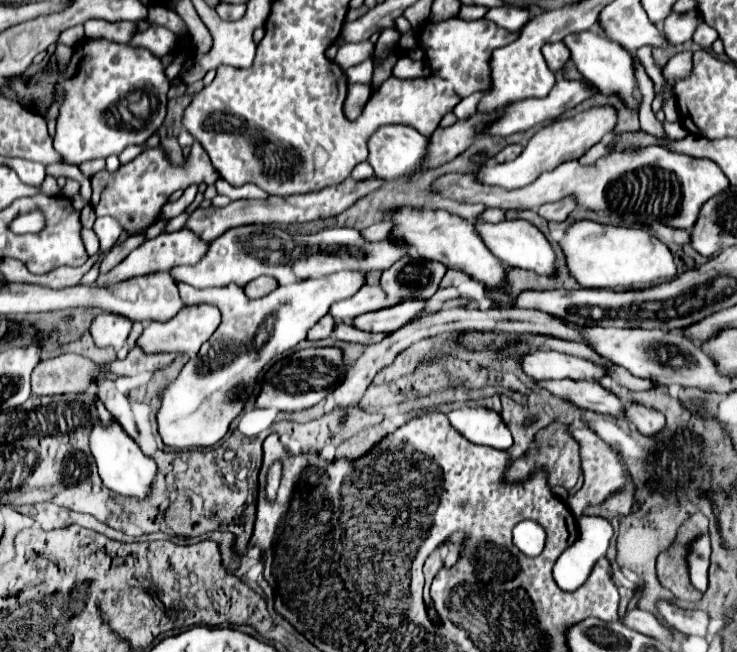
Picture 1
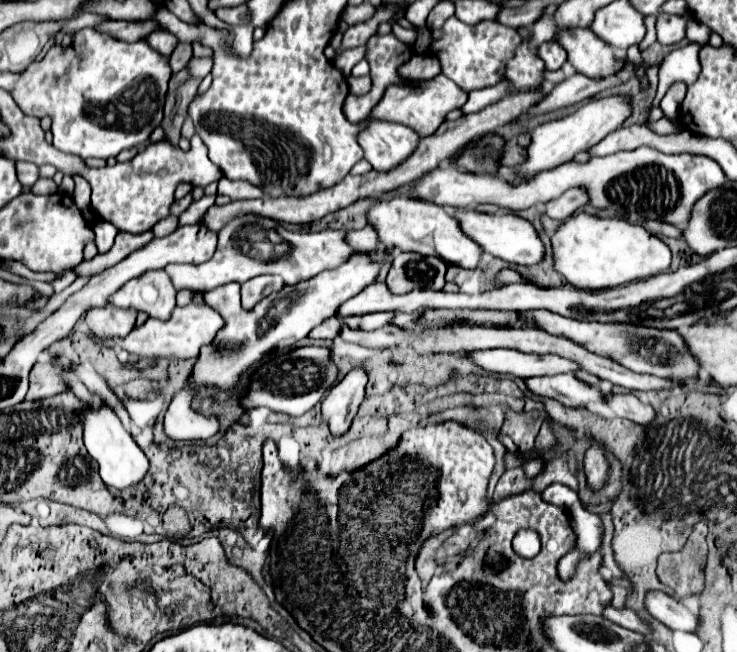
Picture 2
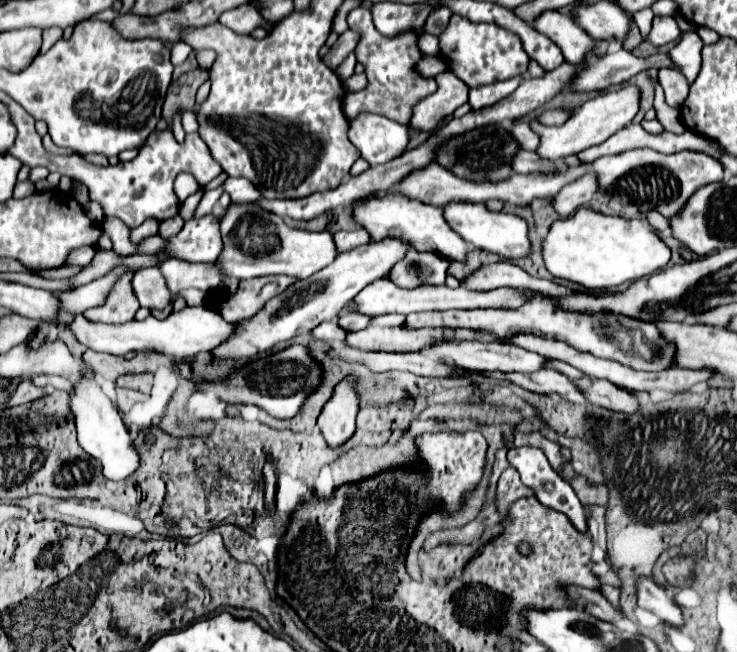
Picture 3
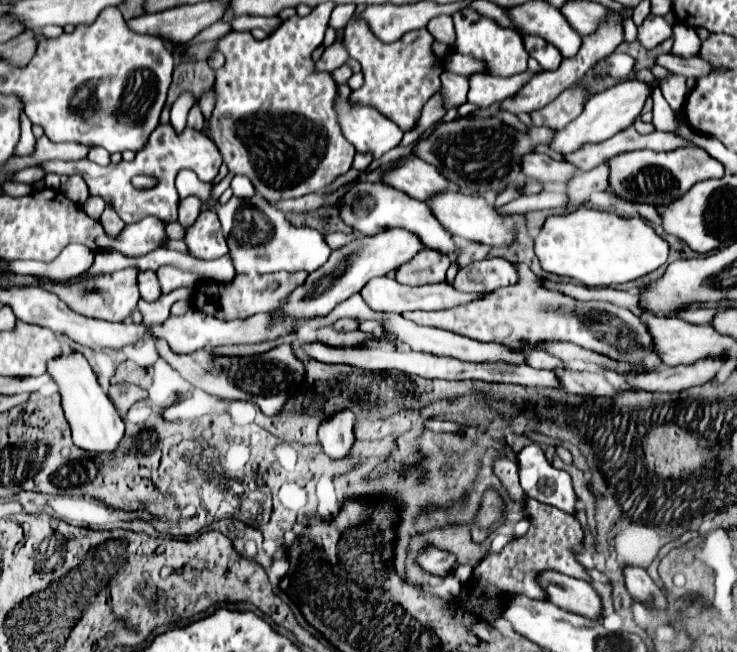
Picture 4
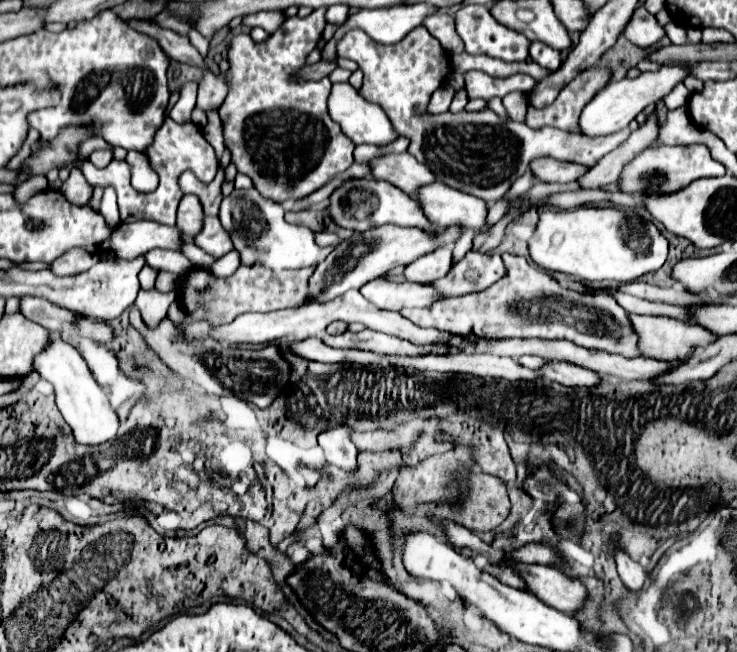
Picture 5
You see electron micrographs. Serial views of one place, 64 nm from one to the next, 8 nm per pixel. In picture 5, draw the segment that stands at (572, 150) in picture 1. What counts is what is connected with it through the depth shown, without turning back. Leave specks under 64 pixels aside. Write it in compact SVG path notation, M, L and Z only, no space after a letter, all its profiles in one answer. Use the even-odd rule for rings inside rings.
M680 64L674 66L660 66L656 72L642 72L638 78L624 78L618 82L610 82L604 90L600 90L582 110L580 116L580 130L586 136L602 136L602 134L614 134L626 128L648 104L656 104L662 100L670 90L684 82L688 76L688 68L680 68Z

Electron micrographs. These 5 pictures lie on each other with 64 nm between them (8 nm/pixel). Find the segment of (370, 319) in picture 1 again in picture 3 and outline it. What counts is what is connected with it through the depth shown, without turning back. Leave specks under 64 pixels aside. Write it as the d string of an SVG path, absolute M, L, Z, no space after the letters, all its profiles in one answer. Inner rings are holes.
M346 314L346 316L338 318L340 328L344 328L348 332L364 330L368 326L368 322L370 322L370 316L366 316L366 314Z

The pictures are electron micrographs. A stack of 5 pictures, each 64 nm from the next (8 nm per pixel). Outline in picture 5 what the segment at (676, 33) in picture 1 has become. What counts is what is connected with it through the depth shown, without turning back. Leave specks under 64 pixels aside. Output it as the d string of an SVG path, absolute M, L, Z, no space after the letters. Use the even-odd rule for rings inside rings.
M642 6L636 8L632 20L626 24L622 36L626 36L632 44L648 48L664 36L664 28L656 22L656 18Z

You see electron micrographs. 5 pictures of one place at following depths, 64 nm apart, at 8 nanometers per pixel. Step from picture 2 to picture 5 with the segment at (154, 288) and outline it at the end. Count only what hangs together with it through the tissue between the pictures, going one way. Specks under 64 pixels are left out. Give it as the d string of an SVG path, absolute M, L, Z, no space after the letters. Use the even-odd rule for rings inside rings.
M144 266L142 272L140 272L140 284L142 284L142 288L144 288L144 290L154 288L156 276L158 276L158 270L156 270L156 268L152 268L152 266Z

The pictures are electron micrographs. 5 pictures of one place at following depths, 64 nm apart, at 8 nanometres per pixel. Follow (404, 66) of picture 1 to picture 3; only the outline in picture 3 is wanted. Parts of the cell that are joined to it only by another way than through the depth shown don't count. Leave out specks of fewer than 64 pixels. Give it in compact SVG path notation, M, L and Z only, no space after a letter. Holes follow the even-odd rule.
M424 56L418 64L418 72L422 76L436 76L436 74L444 72L446 68L448 68L446 62L442 58L436 58L436 56Z

